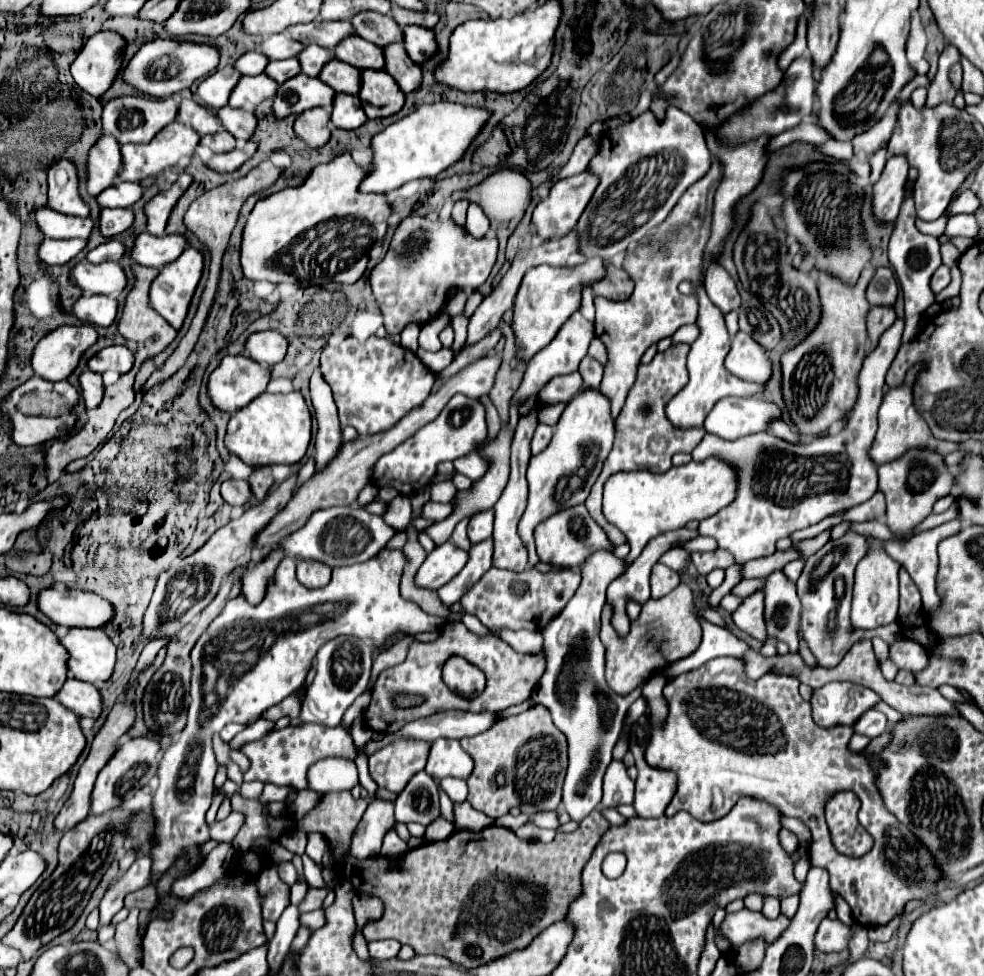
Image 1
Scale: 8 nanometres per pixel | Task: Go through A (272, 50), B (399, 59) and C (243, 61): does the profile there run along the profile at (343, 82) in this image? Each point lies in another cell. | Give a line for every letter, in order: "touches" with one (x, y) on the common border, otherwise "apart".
A: apart
B: apart
C: apart

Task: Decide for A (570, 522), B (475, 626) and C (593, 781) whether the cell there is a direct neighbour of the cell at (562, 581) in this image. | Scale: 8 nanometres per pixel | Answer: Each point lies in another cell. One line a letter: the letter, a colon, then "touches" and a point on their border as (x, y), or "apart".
A: touches (565, 568)
B: touches (479, 620)
C: touches (567, 602)

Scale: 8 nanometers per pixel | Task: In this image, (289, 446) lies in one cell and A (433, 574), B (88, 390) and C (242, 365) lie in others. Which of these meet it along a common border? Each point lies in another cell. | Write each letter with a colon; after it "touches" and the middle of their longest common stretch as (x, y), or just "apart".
A: apart
B: apart
C: touches (248, 402)

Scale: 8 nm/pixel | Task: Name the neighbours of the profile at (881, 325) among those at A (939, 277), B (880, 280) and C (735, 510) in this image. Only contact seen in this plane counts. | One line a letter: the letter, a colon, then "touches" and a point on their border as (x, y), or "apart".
A: apart
B: touches (882, 305)
C: touches (883, 333)

